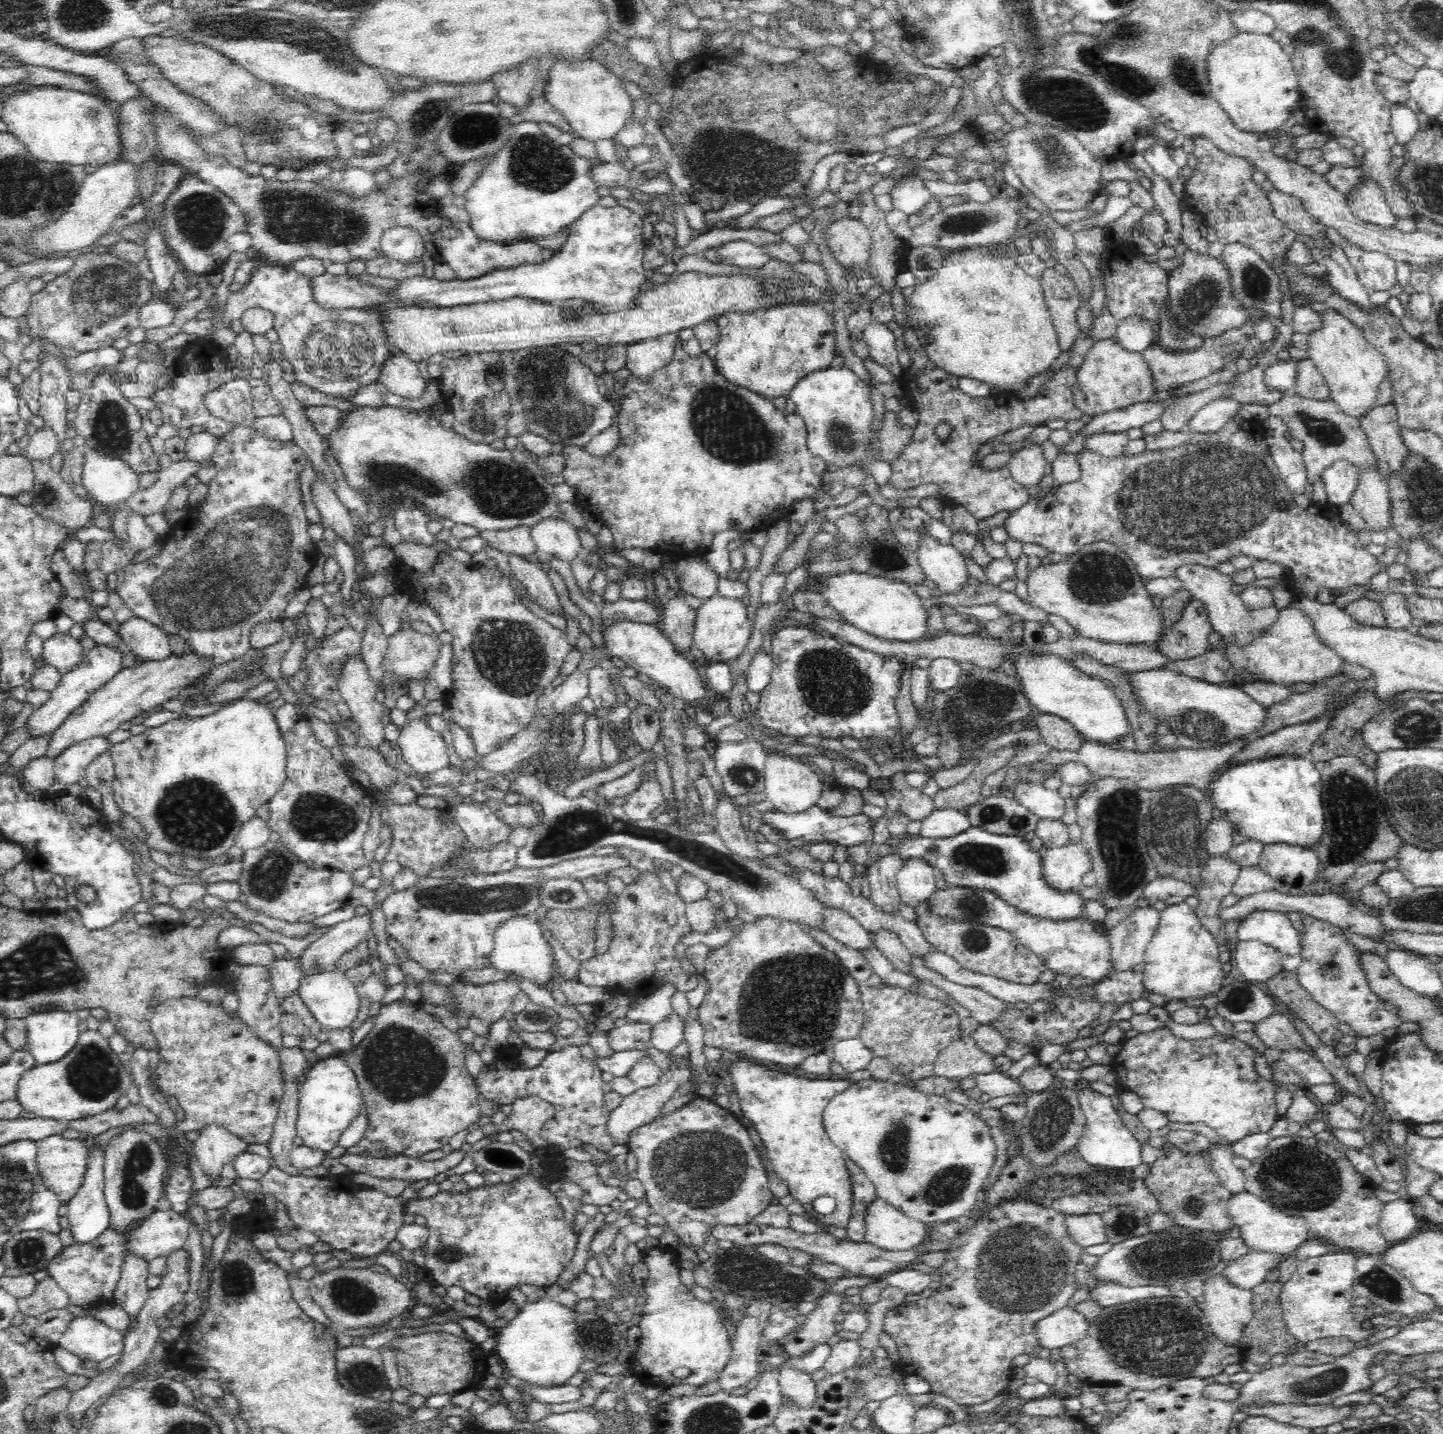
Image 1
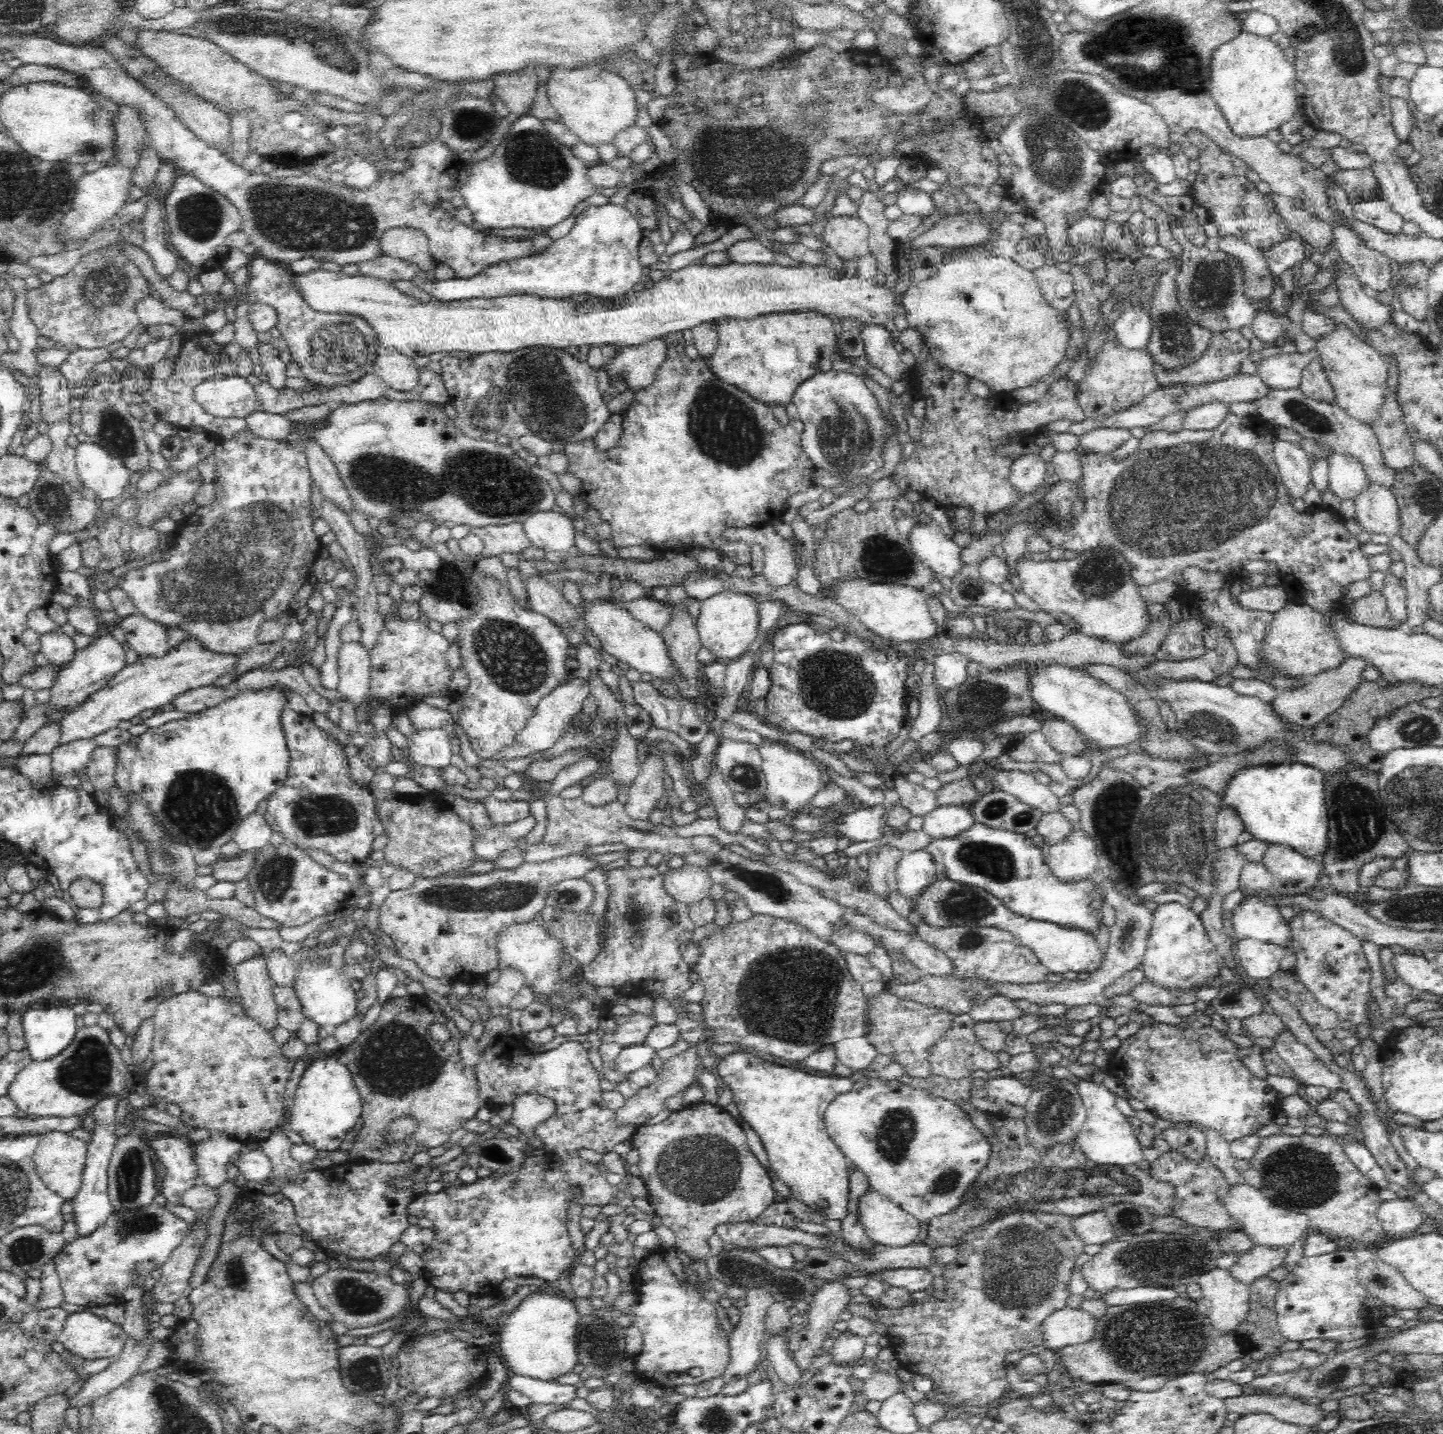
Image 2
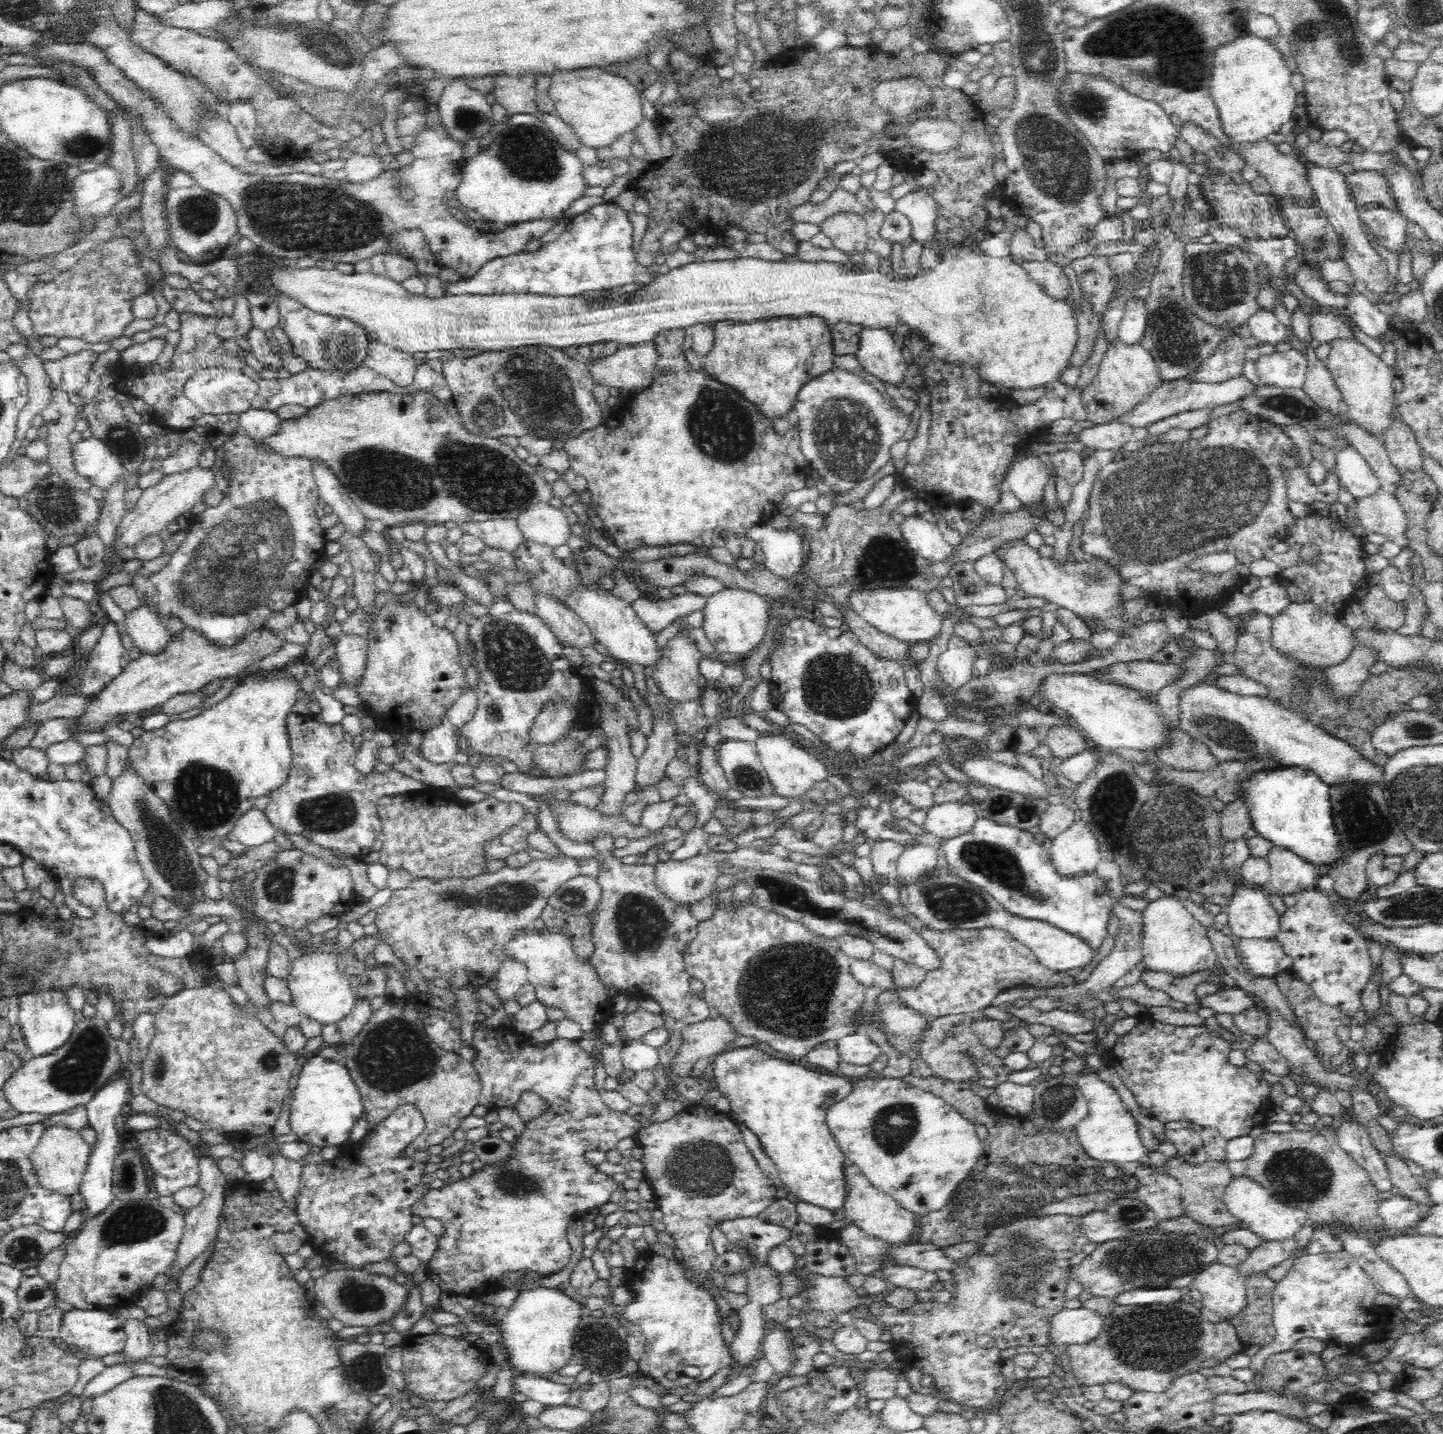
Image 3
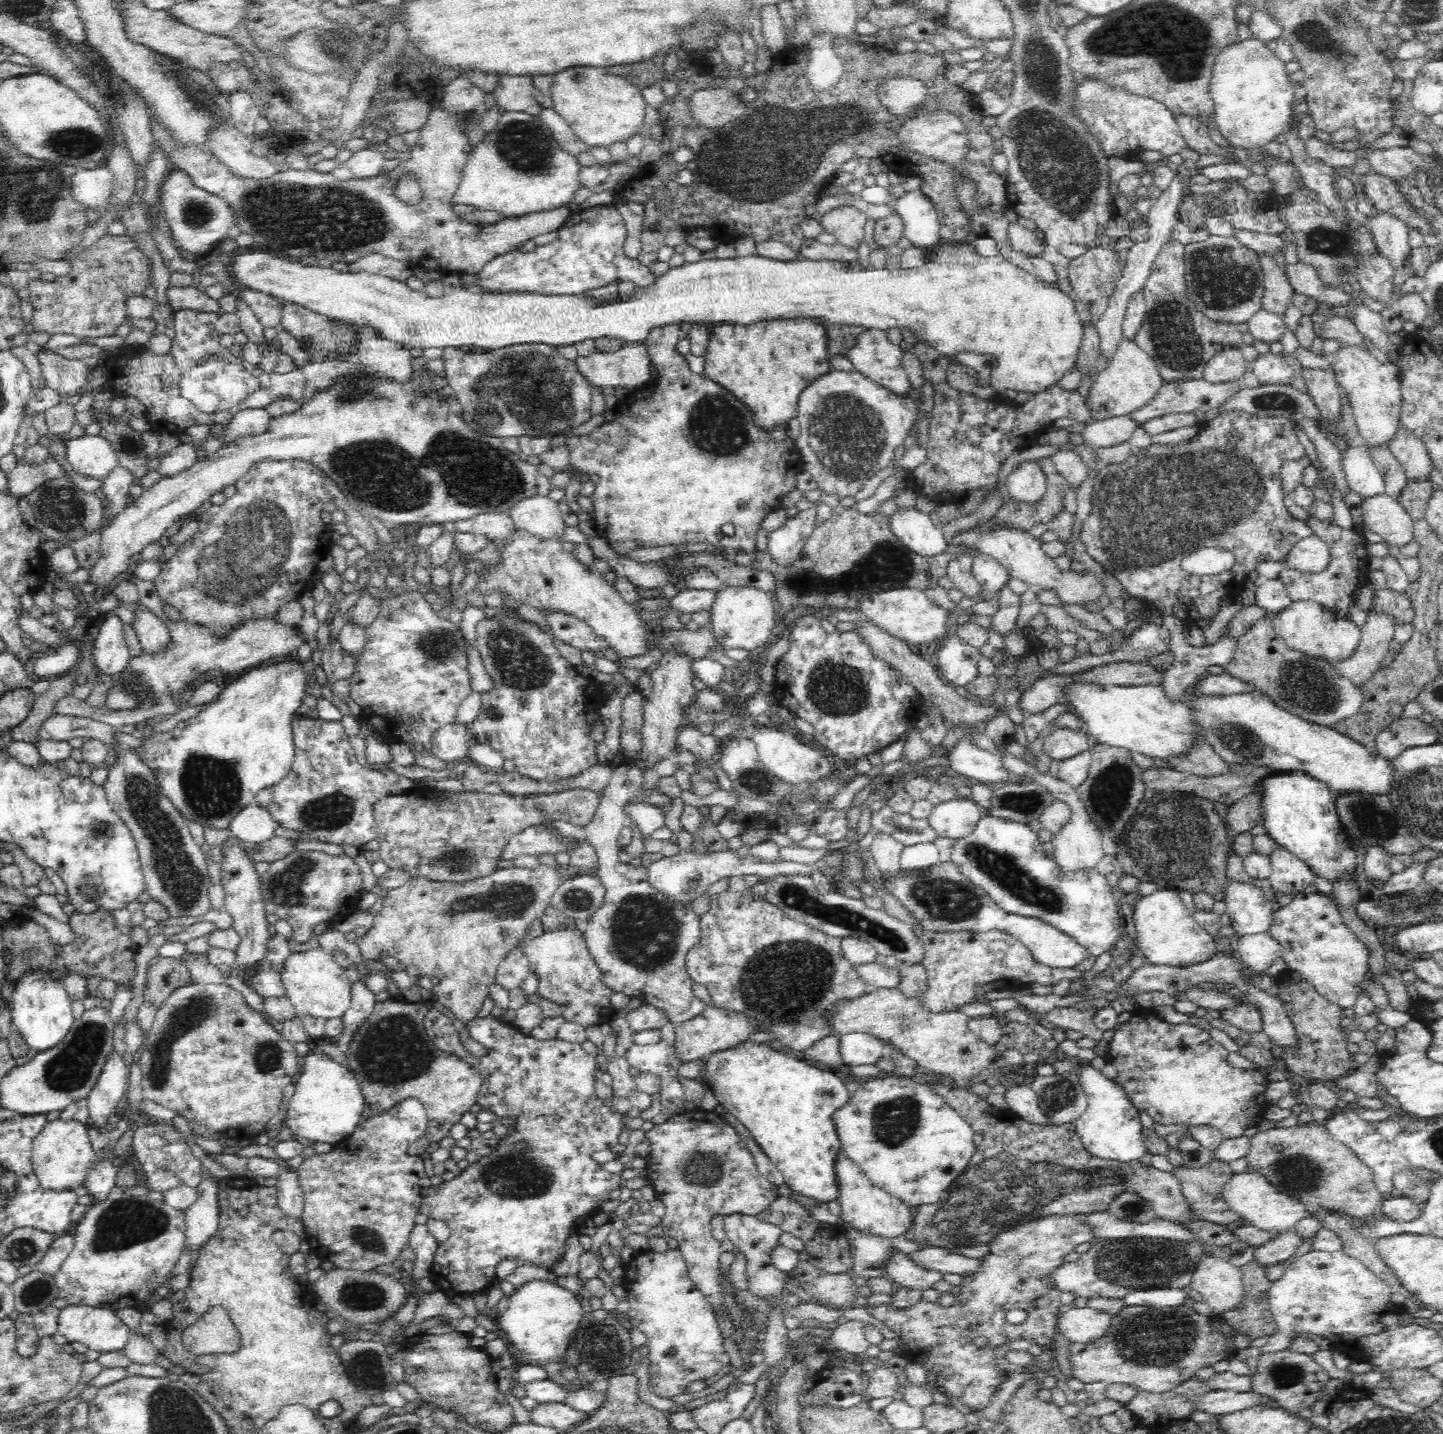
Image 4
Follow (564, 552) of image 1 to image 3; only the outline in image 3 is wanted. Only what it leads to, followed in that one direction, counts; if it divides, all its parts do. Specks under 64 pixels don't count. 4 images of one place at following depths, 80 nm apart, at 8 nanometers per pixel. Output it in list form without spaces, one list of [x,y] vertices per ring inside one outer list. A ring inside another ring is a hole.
[[[550,504],[526,508],[516,522],[527,540],[548,548],[560,548],[570,538],[570,522],[560,509]]]

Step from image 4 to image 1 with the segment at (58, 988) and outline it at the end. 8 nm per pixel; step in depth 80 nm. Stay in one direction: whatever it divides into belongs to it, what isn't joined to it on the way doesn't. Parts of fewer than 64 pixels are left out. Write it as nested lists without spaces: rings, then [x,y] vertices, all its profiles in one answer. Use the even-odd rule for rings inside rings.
[[[52,1010],[32,1014],[25,1018],[27,1045],[37,1066],[47,1066],[62,1061],[78,1042],[78,1010]]]

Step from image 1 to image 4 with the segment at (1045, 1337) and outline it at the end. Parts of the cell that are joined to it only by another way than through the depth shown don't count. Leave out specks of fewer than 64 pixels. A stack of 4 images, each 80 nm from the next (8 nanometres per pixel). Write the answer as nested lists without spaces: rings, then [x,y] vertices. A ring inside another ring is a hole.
[[[1073,1307],[1057,1317],[1056,1328],[1058,1334],[1071,1343],[1083,1343],[1089,1346],[1107,1331],[1111,1316],[1112,1314],[1088,1307]]]

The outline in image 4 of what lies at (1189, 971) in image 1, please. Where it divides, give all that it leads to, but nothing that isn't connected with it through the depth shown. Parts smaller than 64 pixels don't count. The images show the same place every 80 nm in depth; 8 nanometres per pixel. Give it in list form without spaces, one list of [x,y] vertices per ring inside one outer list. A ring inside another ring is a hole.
[[[1159,888],[1150,895],[1136,896],[1132,916],[1138,950],[1145,962],[1154,966],[1188,968],[1208,962],[1216,954],[1213,936],[1196,923],[1176,889]]]

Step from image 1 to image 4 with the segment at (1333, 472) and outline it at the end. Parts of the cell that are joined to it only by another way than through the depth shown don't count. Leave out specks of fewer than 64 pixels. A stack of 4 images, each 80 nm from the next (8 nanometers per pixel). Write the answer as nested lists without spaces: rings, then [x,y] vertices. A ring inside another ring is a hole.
[[[1358,443],[1341,452],[1341,467],[1352,492],[1367,499],[1385,492],[1384,479]]]

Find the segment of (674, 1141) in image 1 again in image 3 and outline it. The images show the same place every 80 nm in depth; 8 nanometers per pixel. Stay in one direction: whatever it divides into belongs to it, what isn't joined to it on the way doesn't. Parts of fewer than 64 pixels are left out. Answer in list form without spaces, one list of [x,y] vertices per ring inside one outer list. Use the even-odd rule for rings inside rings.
[[[694,1106],[690,1108],[685,1108],[682,1112],[678,1112],[676,1116],[672,1116],[670,1120],[664,1120],[664,1122],[656,1122],[656,1124],[650,1124],[648,1128],[642,1128],[638,1132],[638,1138],[636,1138],[635,1145],[638,1148],[642,1148],[644,1156],[642,1156],[642,1164],[644,1164],[644,1169],[639,1175],[641,1179],[646,1180],[652,1188],[653,1201],[652,1203],[658,1204],[660,1212],[664,1214],[663,1223],[666,1225],[665,1230],[668,1231],[668,1234],[672,1236],[675,1240],[675,1246],[680,1248],[682,1256],[688,1265],[688,1268],[692,1270],[691,1281],[698,1285],[704,1284],[703,1288],[710,1288],[713,1285],[712,1280],[708,1278],[708,1272],[711,1270],[712,1261],[716,1256],[714,1245],[711,1241],[711,1232],[721,1225],[722,1222],[734,1221],[738,1218],[757,1218],[764,1210],[767,1210],[774,1202],[777,1202],[778,1198],[776,1197],[776,1189],[772,1183],[772,1180],[768,1176],[762,1174],[762,1170],[758,1167],[754,1156],[746,1147],[744,1143],[744,1138],[742,1138],[742,1132],[740,1132],[739,1126],[734,1124],[732,1120],[727,1116],[726,1113],[721,1113],[715,1108],[702,1108],[702,1106]]]

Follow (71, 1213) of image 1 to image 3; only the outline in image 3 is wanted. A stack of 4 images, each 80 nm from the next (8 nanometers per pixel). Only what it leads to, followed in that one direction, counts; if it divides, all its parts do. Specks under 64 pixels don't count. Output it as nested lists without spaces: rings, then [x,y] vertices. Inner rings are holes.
[[[121,1076],[114,1082],[108,1083],[95,1095],[95,1098],[86,1106],[87,1120],[89,1121],[88,1127],[94,1129],[96,1132],[96,1142],[92,1146],[90,1158],[83,1174],[83,1181],[79,1190],[82,1196],[82,1218],[84,1227],[91,1219],[96,1219],[98,1215],[104,1213],[115,1200],[114,1193],[112,1192],[113,1185],[113,1160],[118,1152],[118,1146],[122,1144],[125,1132],[123,1130],[116,1130],[116,1117],[122,1112],[122,1106],[128,1103],[130,1096],[130,1089],[127,1086],[126,1079]]]

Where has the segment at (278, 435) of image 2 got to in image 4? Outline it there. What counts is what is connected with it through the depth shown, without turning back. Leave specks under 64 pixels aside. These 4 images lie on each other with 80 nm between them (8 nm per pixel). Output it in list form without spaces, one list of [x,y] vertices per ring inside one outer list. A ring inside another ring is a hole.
[[[240,408],[225,429],[226,442],[233,441],[236,437],[260,436],[268,432],[272,415],[264,408]]]

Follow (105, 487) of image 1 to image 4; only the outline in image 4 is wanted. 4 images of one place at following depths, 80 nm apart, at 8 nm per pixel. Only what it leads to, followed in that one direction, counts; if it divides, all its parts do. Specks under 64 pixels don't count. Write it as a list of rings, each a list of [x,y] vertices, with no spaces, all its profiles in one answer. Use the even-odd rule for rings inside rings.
[[[84,434],[69,439],[66,458],[78,474],[102,483],[120,466],[112,445],[100,435]]]

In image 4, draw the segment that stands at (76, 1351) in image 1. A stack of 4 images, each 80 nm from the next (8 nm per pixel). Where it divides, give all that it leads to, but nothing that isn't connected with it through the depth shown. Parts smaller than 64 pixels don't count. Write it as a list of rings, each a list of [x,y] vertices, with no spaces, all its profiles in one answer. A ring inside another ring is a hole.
[[[72,1304],[60,1309],[57,1332],[69,1343],[82,1342],[92,1356],[119,1351],[124,1348],[128,1335],[128,1326],[112,1309],[94,1308],[92,1306],[74,1306]]]

